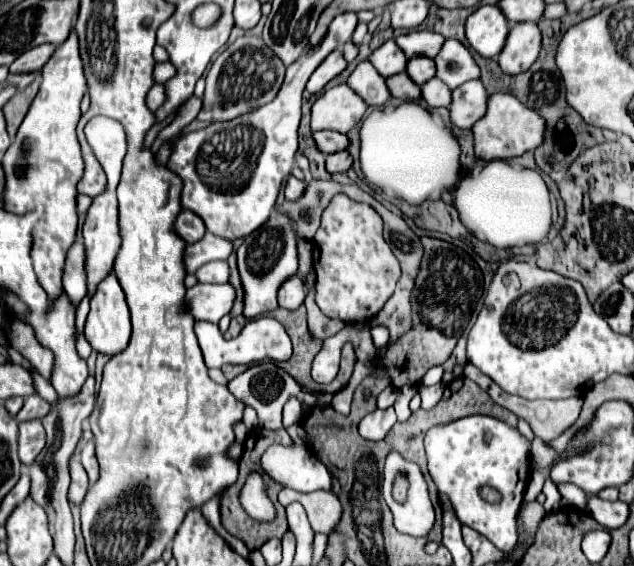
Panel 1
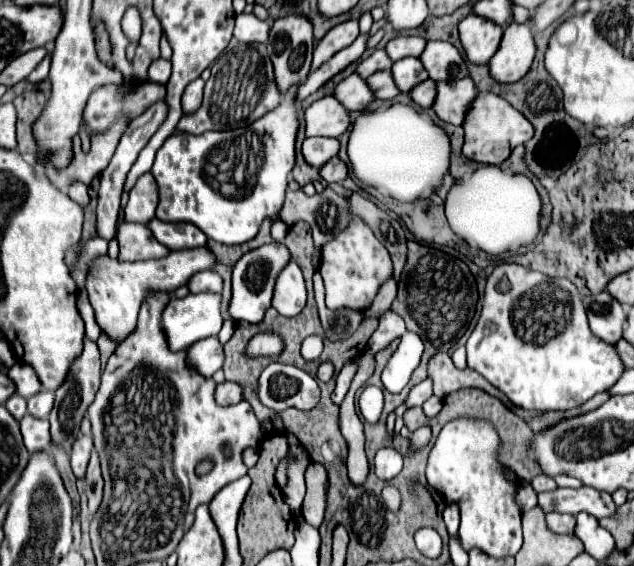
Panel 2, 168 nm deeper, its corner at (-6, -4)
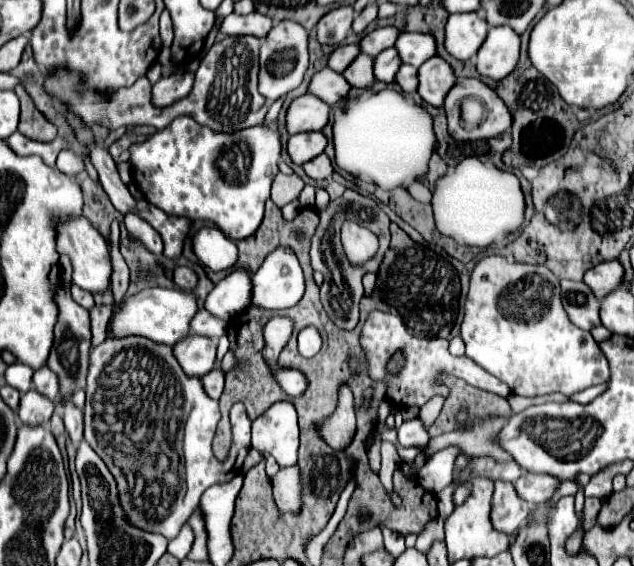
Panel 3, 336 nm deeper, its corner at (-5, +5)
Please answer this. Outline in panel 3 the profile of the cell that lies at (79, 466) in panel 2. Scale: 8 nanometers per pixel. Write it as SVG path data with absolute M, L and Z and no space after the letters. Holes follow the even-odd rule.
M66 401L66 411L64 411L64 425L66 431L72 439L74 445L82 441L82 431L84 431L84 419L82 419L82 409L78 409L72 401Z

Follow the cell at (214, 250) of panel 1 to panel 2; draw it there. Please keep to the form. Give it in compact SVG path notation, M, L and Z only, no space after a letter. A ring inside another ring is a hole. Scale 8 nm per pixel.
M201 246L195 250L175 250L175 252L169 252L165 258L133 262L133 264L109 260L107 256L97 258L87 276L87 294L93 310L97 312L97 324L101 332L109 340L119 344L119 340L127 338L127 334L131 334L137 328L137 312L147 288L175 290L187 284L189 278L199 270L209 270L215 264L217 264L215 256L207 246Z

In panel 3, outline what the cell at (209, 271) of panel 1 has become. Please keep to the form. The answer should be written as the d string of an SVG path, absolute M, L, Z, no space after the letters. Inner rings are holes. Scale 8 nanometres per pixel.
M176 267L172 273L172 281L182 291L190 291L196 287L196 275L188 267Z

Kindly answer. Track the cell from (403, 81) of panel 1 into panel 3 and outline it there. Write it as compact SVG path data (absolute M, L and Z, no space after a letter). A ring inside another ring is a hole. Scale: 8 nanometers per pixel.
M360 53L354 63L350 63L350 67L346 67L346 71L342 71L342 75L346 77L346 81L352 87L370 87L374 83L374 75L372 75L372 59L364 53Z

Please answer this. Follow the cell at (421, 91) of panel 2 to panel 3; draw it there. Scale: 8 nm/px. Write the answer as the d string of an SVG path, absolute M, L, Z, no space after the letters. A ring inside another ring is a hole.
M402 65L402 67L398 69L396 83L402 87L404 93L412 93L412 91L416 91L416 87L418 87L418 71L416 71L416 67Z

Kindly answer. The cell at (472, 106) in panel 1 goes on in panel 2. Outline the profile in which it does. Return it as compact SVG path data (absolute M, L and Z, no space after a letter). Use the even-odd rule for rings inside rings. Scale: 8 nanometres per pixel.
M471 78L451 80L451 82L437 82L437 98L433 110L437 116L453 126L463 126L465 112L475 100L477 88Z

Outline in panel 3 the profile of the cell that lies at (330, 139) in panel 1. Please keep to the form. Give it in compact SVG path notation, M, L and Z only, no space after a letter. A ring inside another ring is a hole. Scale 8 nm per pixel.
M320 131L314 133L298 133L288 139L288 155L296 165L304 165L316 155L324 153L326 137Z

